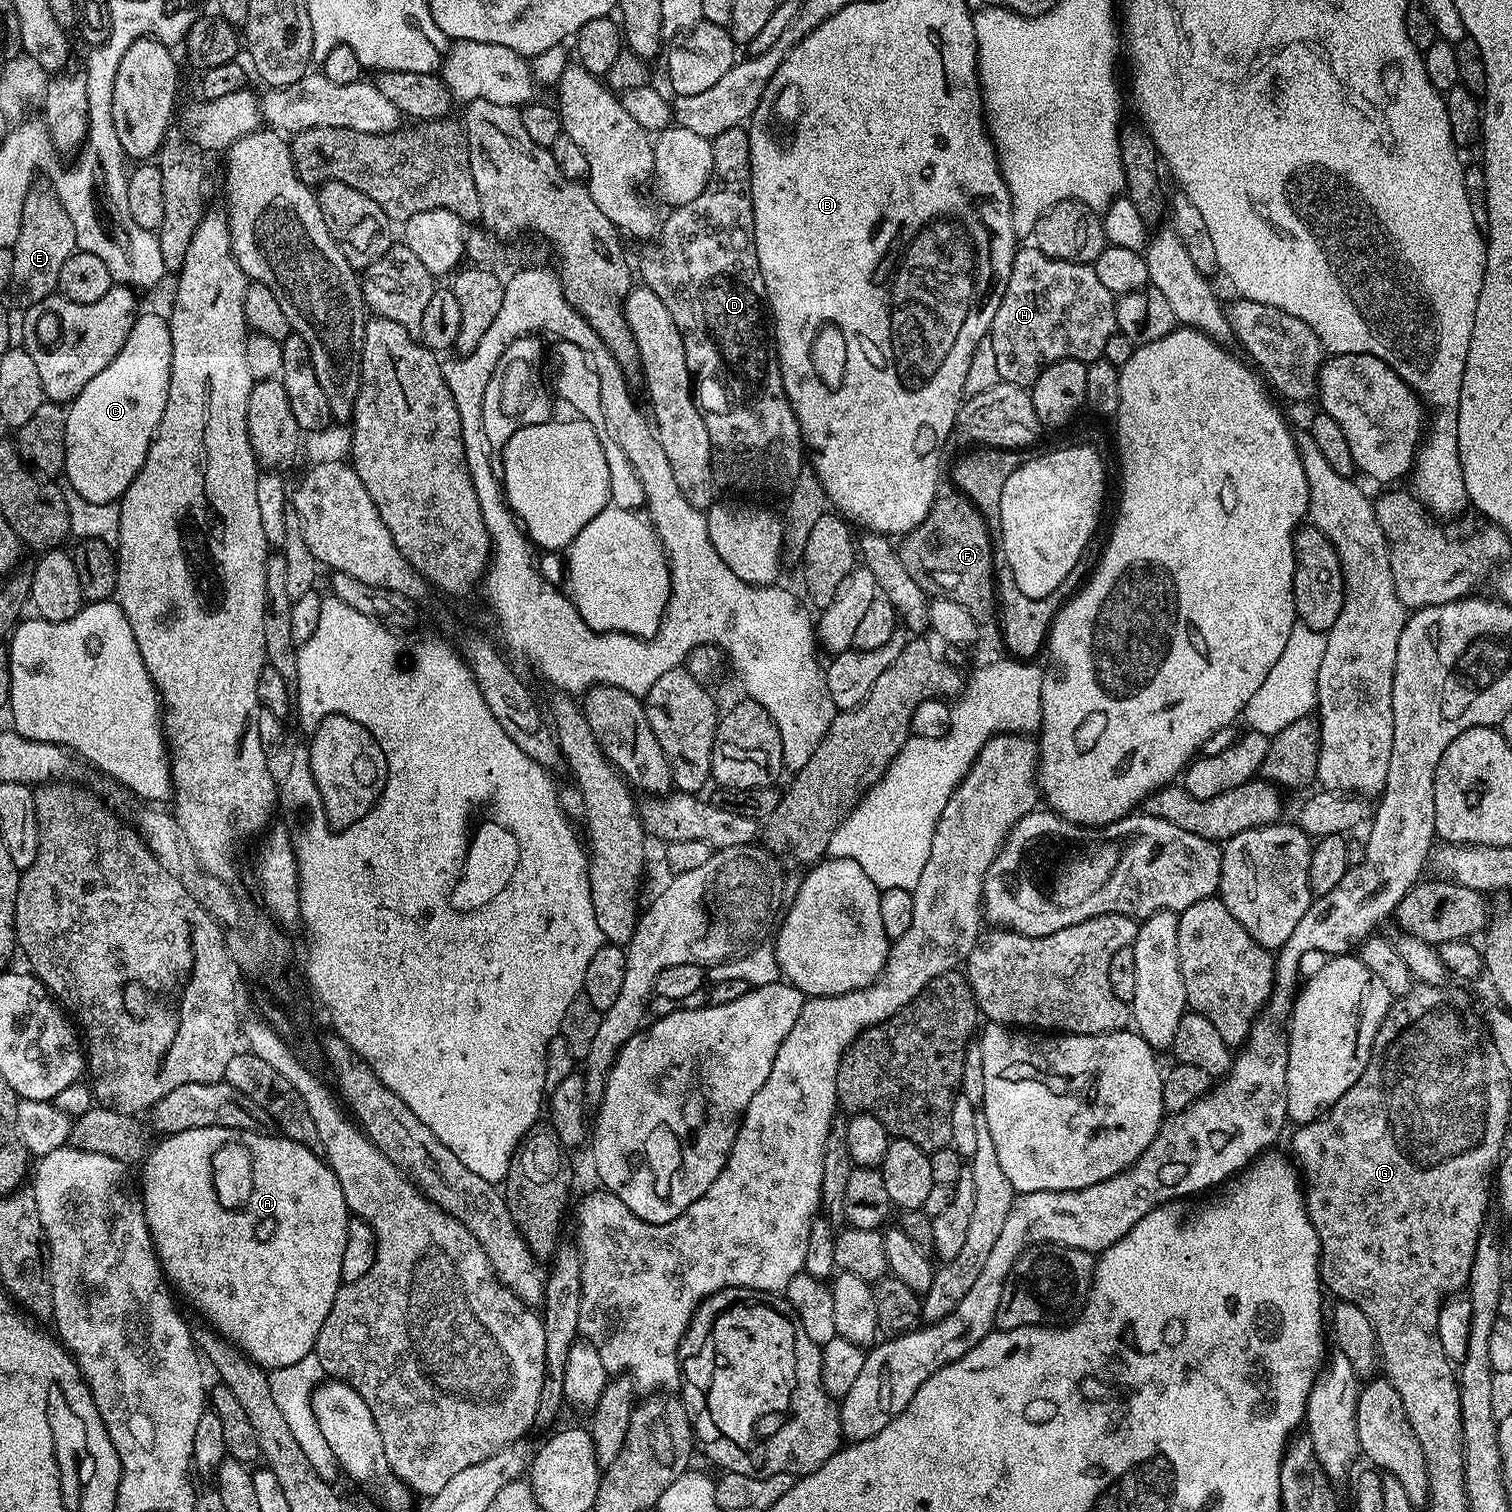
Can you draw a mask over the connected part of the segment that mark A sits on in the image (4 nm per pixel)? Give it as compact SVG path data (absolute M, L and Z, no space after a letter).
M203 1128L182 1130L173 1136L163 1137L159 1142L161 1144L157 1148L155 1145L143 1161L144 1177L138 1180L138 1188L142 1193L144 1217L152 1239L152 1249L160 1260L164 1279L178 1296L180 1291L181 1301L184 1299L194 1311L201 1312L208 1319L205 1321L229 1344L235 1344L247 1354L253 1364L271 1370L294 1366L294 1362L302 1362L302 1358L313 1355L318 1330L322 1330L322 1322L326 1322L326 1314L330 1314L330 1306L334 1306L334 1298L342 1283L342 1253L346 1251L346 1226L350 1215L346 1198L342 1198L342 1186L338 1186L338 1178L332 1173L332 1169L317 1153L306 1150L306 1146L289 1140L283 1134L263 1136L246 1130Z

